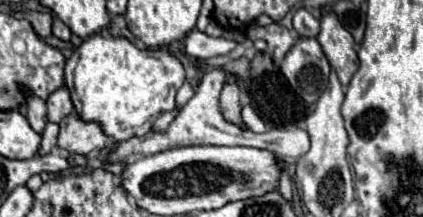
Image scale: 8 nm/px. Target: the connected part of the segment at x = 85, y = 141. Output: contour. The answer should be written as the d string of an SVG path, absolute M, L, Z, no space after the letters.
M69 113L61 123L61 133L59 133L59 147L67 149L69 153L79 153L87 155L93 149L103 149L111 145L111 137L105 137L101 133L101 125L95 121L81 121L77 113Z

